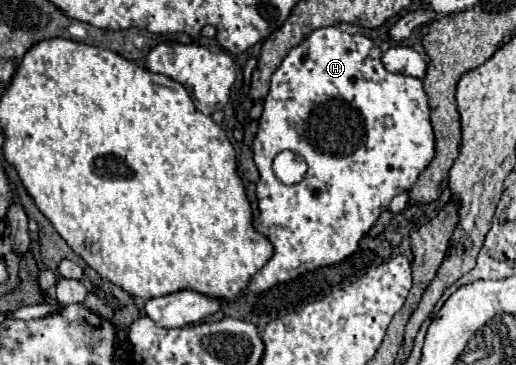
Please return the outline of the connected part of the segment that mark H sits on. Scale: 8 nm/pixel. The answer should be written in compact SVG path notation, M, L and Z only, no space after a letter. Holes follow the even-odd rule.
M328 26L328 28L320 28L314 30L302 44L298 44L296 48L292 48L288 52L288 56L282 60L280 68L272 74L270 80L270 90L264 98L264 110L258 122L258 134L254 138L254 162L256 168L260 172L260 180L256 184L256 196L258 196L258 210L260 216L254 220L254 230L260 232L262 236L266 236L270 240L270 244L274 246L274 254L272 258L266 262L266 266L262 270L258 270L248 286L244 288L242 296L246 294L260 294L270 290L276 284L282 282L290 282L294 278L298 278L302 272L310 272L316 268L324 268L324 266L332 266L336 262L342 262L344 258L348 258L350 254L354 254L358 250L358 242L360 238L374 226L374 222L378 220L378 216L388 208L390 200L402 192L406 192L420 176L420 172L426 170L426 166L430 164L430 160L434 158L434 134L432 134L432 126L430 126L430 108L428 108L428 96L422 88L422 80L420 78L412 78L412 76L404 76L404 74L394 74L388 72L382 62L380 62L382 50L378 44L374 44L370 38L366 38L360 32L352 32L348 26ZM282 150L292 150L294 154L298 154L306 164L308 164L308 172L304 176L304 180L300 184L292 184L286 186L282 184L274 172L272 172L272 160L276 158L278 152Z

